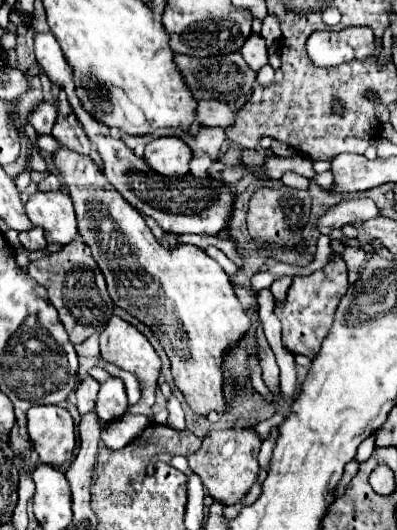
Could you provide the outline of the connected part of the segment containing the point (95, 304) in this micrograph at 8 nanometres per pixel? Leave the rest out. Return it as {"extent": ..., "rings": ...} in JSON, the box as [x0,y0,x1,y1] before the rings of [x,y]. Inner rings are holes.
{"extent":[27,240,113,344],"rings":[[[73,240],[73,244],[67,244],[59,252],[51,252],[41,260],[31,262],[27,270],[33,280],[47,288],[49,302],[57,308],[59,320],[63,322],[73,344],[81,344],[91,334],[101,330],[101,326],[113,314],[111,312],[113,302],[107,294],[105,278],[101,276],[101,270],[97,268],[93,256],[85,252],[85,244],[81,244],[81,240]]]}

